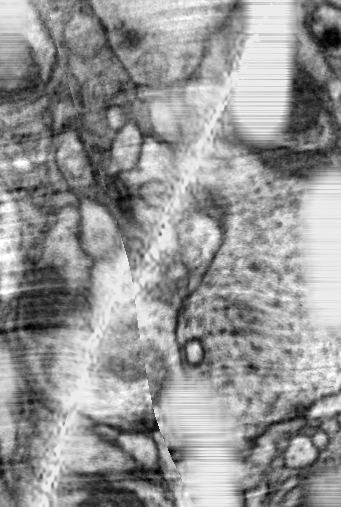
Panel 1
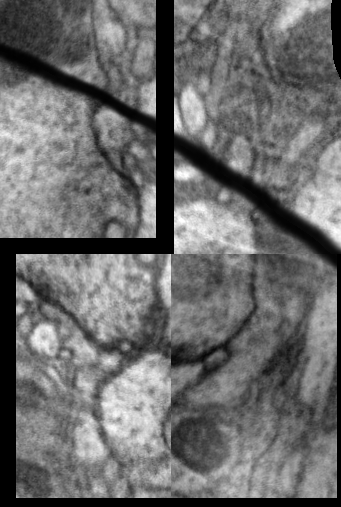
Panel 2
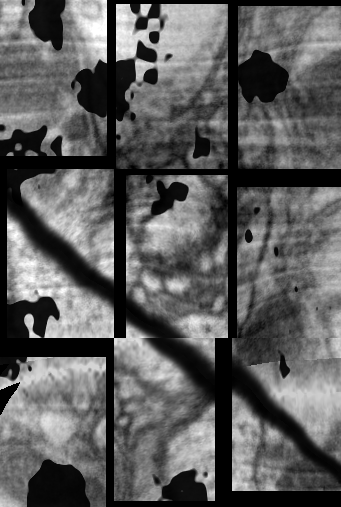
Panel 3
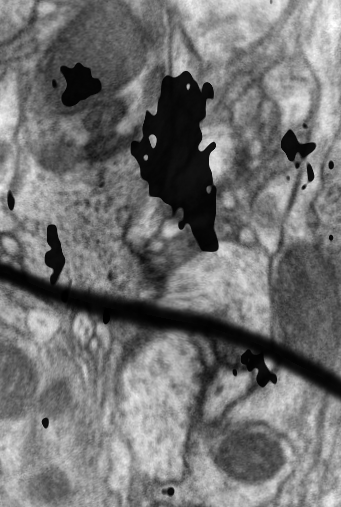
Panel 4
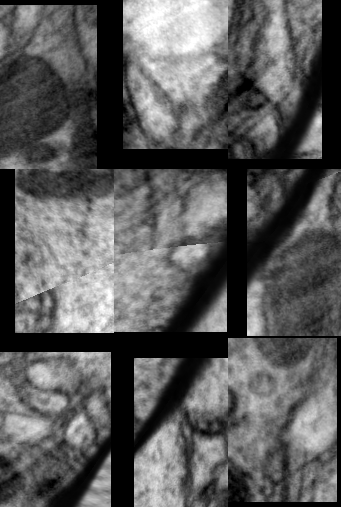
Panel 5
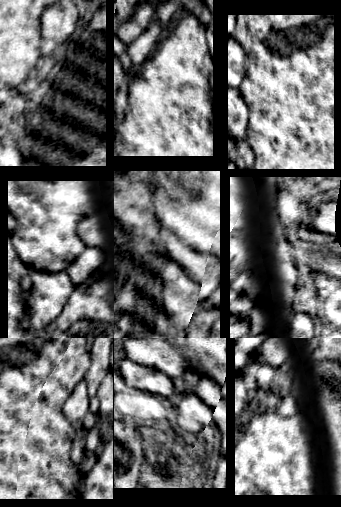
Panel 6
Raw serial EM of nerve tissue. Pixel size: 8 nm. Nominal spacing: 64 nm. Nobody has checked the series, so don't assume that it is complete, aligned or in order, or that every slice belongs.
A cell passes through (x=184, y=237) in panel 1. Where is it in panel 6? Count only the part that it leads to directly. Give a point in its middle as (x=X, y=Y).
(x=78, y=403)

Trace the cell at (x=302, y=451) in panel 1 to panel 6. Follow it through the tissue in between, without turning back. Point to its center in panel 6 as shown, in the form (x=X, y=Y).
(x=195, y=415)

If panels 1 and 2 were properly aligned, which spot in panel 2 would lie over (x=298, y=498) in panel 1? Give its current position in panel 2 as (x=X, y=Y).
(x=42, y=388)

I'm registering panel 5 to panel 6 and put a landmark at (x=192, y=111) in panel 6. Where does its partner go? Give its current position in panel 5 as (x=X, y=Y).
(x=169, y=480)

